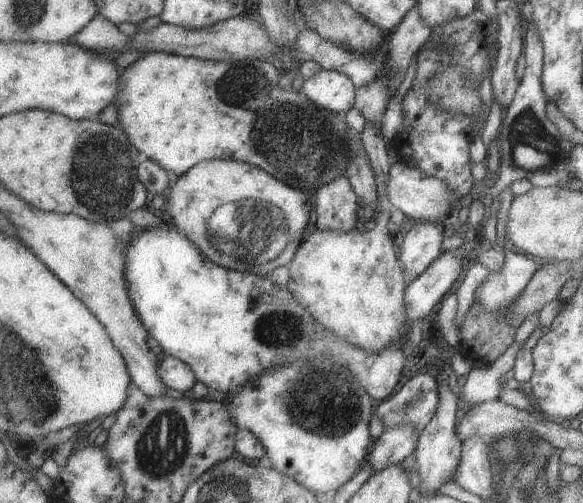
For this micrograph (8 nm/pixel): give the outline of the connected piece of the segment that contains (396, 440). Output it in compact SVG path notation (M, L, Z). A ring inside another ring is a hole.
M398 426L385 429L381 436L373 441L366 462L371 466L372 474L397 465L414 452L418 436L410 426Z

